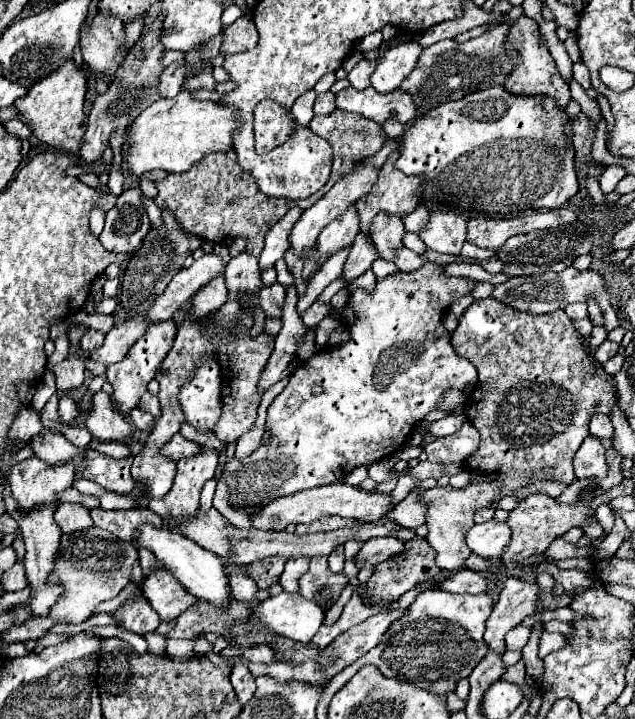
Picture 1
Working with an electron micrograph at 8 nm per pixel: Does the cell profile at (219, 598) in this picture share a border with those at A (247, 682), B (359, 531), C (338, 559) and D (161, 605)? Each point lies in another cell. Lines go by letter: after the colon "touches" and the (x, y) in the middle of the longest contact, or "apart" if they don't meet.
A: apart
B: touches (202, 546)
C: apart
D: touches (180, 583)

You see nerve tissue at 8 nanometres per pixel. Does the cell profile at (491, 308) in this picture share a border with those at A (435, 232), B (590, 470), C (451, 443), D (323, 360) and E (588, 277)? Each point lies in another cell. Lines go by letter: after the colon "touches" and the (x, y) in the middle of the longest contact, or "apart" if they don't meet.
A: apart
B: touches (578, 448)
C: touches (479, 438)
D: touches (465, 358)
E: touches (523, 310)

